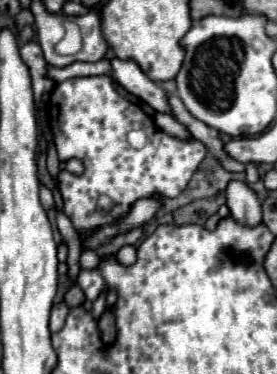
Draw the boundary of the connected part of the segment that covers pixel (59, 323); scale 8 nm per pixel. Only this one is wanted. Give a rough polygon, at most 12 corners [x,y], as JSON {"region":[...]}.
{"region":[[58,303],[50,313],[50,331],[64,327],[68,305]]}

